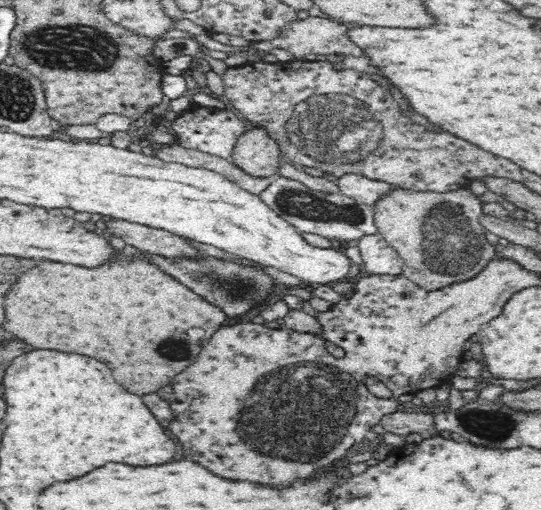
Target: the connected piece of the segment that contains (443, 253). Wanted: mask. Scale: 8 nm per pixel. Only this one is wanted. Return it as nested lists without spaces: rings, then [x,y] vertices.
[[[391,186],[371,207],[374,211],[374,225],[403,260],[401,276],[411,281],[412,285],[433,291],[446,285],[477,277],[490,261],[494,260],[495,248],[487,241],[485,229],[481,225],[484,215],[482,202],[467,187],[451,191],[413,191],[398,186]]]

